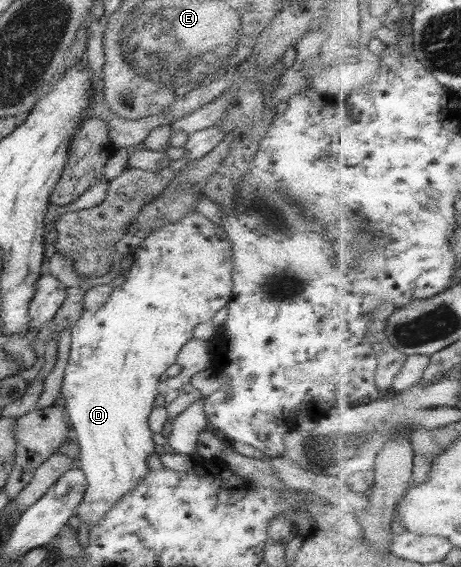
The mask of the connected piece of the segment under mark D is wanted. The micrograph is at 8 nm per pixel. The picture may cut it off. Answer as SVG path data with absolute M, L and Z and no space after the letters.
M194 211L187 214L181 220L175 220L168 224L162 223L160 228L153 231L135 248L135 259L127 272L123 273L124 283L114 286L110 296L98 310L94 312L84 311L80 318L71 326L71 341L69 344L69 355L64 367L64 377L60 386L60 397L64 397L64 408L68 414L69 424L72 425L76 443L80 448L78 462L80 470L84 473L87 485L83 490L82 499L76 508L76 516L86 526L86 529L98 525L102 521L102 515L108 513L108 509L128 490L132 490L147 474L148 466L146 458L154 453L154 442L152 432L148 427L148 415L157 398L157 387L161 386L161 377L164 376L166 368L175 363L175 356L182 345L193 337L193 328L201 322L210 321L214 313L230 300L232 292L232 253L230 239L218 225L210 223L206 217Z

